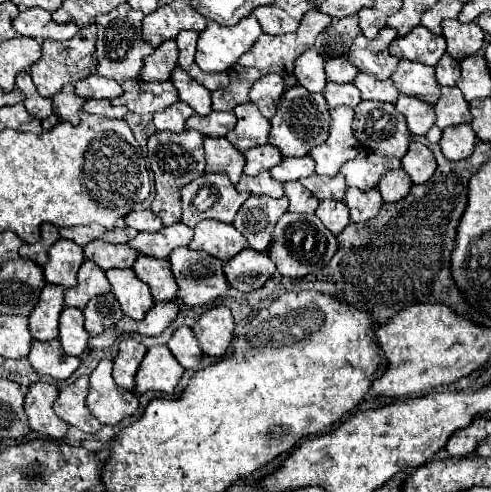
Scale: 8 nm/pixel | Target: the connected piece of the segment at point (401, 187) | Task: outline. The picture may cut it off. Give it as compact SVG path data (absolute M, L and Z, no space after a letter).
M403 168L397 170L389 170L381 176L377 190L381 192L385 202L397 202L401 198L405 198L411 190L411 180L409 176L403 172Z

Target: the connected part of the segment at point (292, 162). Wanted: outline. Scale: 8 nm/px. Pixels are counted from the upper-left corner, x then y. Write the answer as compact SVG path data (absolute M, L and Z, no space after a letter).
M301 156L301 158L283 158L277 168L271 168L271 176L277 182L291 182L299 180L303 176L311 176L315 172L315 164L311 156Z

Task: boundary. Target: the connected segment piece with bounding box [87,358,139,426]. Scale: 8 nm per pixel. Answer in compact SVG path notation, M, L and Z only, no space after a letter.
M109 358L101 360L91 374L87 406L91 414L105 426L115 426L123 418L133 416L139 406L135 394L129 394L115 384L113 362Z

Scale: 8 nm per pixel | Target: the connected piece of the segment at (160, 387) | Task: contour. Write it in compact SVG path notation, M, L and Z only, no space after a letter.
M153 346L149 348L137 376L135 376L135 392L163 392L163 394L173 394L177 388L185 368L177 364L177 358L171 356L167 346Z

